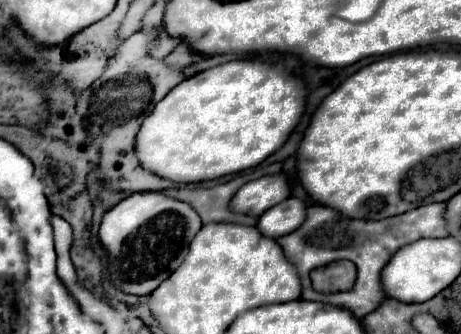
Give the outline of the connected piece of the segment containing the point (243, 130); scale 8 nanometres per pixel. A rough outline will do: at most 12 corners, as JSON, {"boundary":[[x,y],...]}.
{"boundary":[[290,56],[180,82],[140,124],[176,184],[258,166],[308,92]]}

